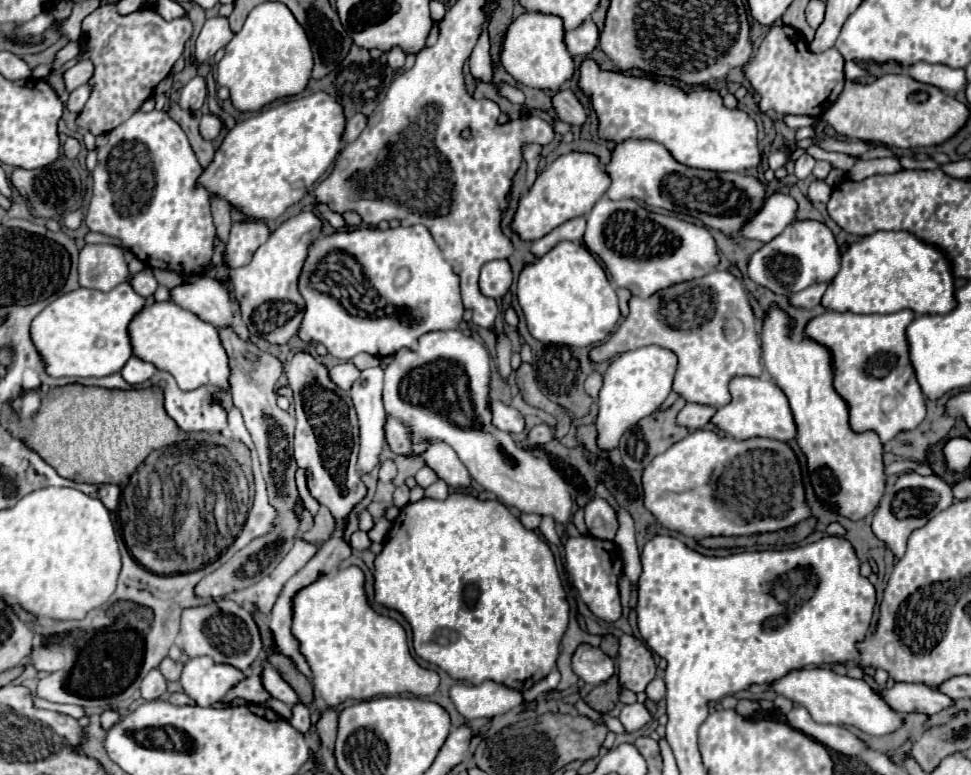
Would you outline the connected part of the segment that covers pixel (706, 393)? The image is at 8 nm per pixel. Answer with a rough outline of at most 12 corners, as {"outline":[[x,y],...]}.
{"outline":[[729,271],[631,297],[589,359],[659,345],[673,391],[719,409],[763,373],[755,315]]}

